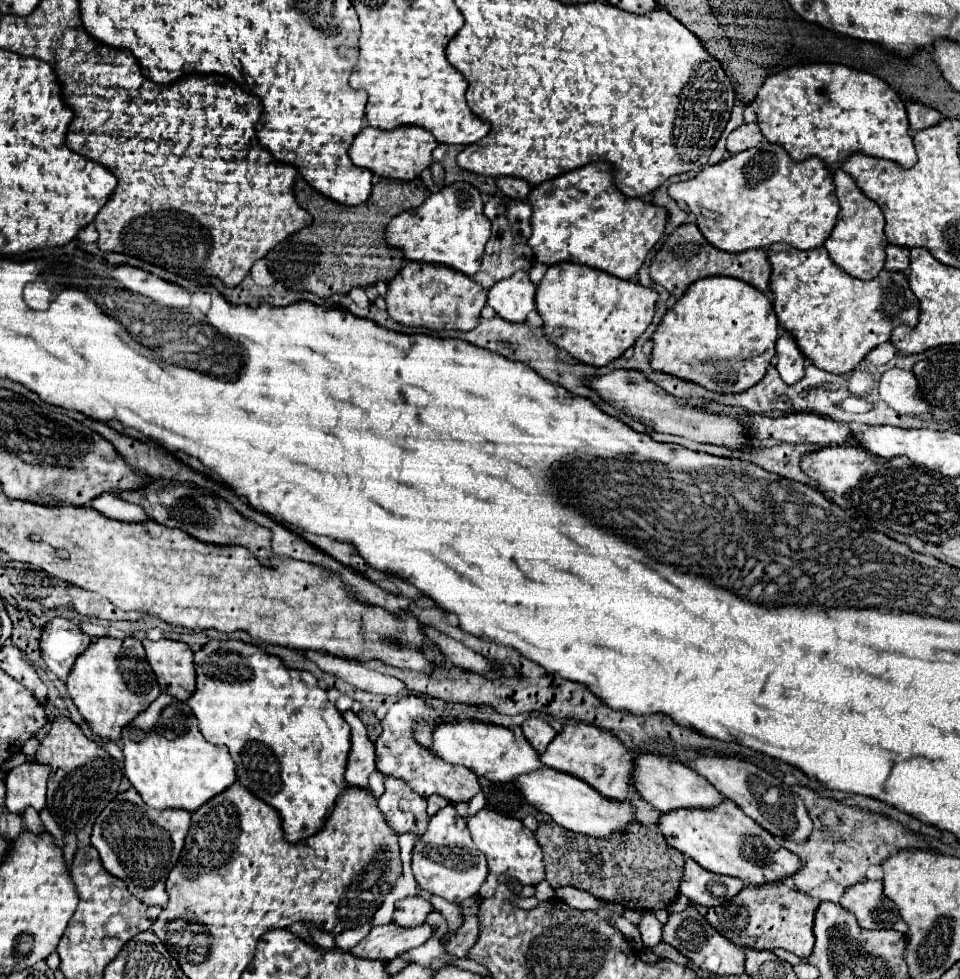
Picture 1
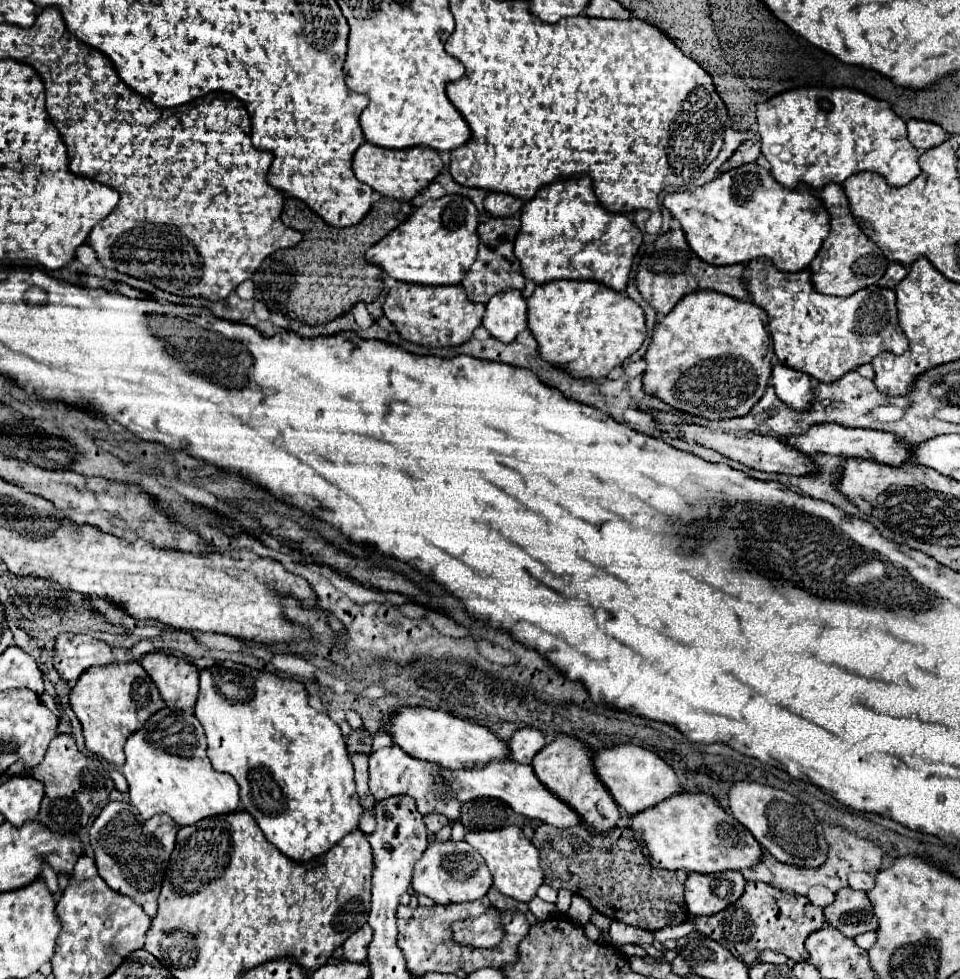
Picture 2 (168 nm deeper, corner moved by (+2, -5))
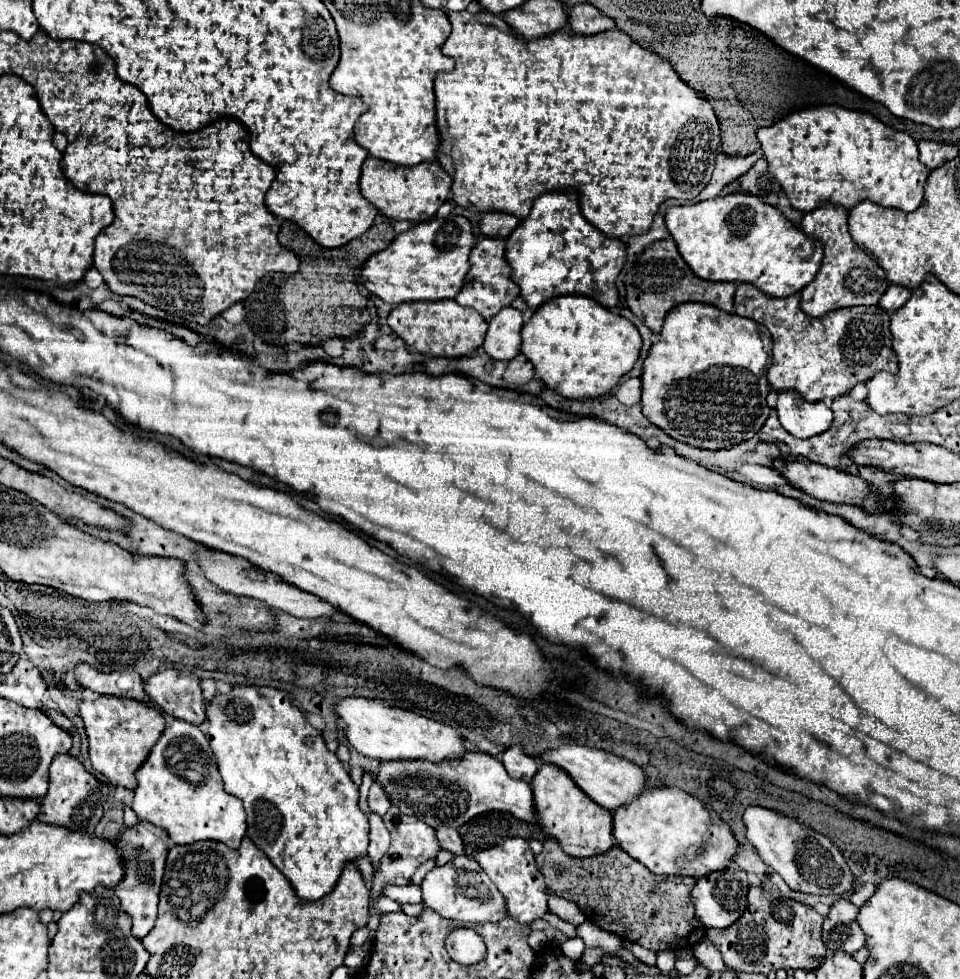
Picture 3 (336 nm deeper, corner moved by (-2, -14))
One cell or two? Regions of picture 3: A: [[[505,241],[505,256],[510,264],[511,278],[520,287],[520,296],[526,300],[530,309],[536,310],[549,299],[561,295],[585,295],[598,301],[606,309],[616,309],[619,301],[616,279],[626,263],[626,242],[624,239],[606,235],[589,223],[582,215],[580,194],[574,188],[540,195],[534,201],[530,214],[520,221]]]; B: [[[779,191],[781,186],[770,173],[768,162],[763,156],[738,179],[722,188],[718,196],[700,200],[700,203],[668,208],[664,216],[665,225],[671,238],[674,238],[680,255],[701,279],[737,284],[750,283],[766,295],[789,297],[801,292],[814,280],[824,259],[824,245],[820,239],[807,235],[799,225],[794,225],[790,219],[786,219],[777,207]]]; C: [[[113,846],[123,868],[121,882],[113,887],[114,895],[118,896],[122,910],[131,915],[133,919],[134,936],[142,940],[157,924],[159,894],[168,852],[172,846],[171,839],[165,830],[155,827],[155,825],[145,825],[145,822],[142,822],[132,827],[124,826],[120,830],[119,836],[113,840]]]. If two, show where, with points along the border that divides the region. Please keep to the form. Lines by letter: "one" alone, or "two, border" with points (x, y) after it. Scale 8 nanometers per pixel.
A: one
B: two, border (721, 194), (735, 190), (745, 190), (776, 206)
C: one

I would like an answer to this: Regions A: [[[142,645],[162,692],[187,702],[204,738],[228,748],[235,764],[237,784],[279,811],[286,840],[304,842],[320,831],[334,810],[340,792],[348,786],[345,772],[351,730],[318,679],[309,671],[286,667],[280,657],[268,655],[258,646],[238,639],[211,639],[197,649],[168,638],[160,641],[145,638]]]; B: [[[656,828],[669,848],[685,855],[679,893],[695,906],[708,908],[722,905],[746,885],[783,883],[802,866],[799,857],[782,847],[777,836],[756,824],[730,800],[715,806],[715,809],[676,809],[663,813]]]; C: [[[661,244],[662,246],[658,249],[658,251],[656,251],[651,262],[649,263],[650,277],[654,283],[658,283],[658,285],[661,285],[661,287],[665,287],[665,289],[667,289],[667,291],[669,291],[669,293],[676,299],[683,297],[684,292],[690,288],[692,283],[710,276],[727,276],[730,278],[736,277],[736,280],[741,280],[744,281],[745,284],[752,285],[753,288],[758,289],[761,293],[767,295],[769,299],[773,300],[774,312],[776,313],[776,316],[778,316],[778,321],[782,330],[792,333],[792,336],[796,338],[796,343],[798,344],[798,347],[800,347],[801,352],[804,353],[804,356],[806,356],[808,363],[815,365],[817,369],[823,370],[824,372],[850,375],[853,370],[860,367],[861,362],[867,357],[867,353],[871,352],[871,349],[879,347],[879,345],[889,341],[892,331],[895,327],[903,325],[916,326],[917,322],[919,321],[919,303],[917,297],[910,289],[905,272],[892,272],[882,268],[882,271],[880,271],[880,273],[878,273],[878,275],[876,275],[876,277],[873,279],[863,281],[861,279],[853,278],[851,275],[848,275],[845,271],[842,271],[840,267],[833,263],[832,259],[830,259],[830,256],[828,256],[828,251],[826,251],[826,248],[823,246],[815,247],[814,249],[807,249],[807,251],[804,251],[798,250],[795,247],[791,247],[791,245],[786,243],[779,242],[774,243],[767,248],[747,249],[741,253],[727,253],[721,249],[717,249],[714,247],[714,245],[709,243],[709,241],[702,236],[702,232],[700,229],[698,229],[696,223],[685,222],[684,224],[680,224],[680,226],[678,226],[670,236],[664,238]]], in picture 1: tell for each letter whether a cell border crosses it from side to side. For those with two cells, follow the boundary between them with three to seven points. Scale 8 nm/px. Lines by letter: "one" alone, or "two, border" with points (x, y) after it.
A: two, border (194, 649), (192, 659), (195, 672), (195, 687), (186, 699), (187, 701)
B: two, border (685, 858), (692, 858), (711, 872), (739, 878), (746, 884)
C: two, border (765, 248), (765, 254), (771, 266), (768, 288), (772, 293), (773, 299)

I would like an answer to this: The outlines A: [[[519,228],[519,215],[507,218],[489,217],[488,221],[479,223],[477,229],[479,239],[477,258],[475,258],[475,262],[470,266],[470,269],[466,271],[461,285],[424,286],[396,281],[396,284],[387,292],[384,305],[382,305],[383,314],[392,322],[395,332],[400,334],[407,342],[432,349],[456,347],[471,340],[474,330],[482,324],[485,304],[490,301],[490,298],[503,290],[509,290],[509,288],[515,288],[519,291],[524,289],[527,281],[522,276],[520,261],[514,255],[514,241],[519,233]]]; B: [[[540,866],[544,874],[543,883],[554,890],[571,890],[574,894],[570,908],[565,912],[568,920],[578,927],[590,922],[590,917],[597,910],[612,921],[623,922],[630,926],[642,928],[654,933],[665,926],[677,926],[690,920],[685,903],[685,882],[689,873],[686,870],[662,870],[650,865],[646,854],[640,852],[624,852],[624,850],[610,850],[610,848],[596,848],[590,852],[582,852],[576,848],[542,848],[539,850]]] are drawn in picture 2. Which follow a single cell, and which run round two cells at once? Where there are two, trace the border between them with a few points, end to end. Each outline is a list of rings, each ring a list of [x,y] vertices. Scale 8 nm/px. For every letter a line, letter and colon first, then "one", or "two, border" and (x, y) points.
A: two, border (461, 284), (465, 294), (470, 299), (484, 305)
B: two, border (574, 894), (576, 892), (582, 896), (595, 910)

